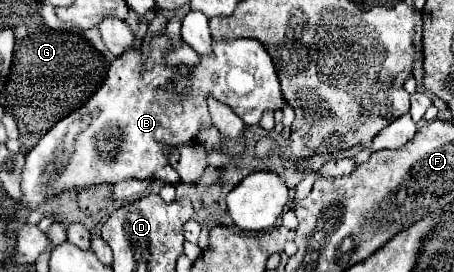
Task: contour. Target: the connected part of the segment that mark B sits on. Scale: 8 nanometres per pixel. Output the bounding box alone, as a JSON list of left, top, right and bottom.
[16,30,286,210]

